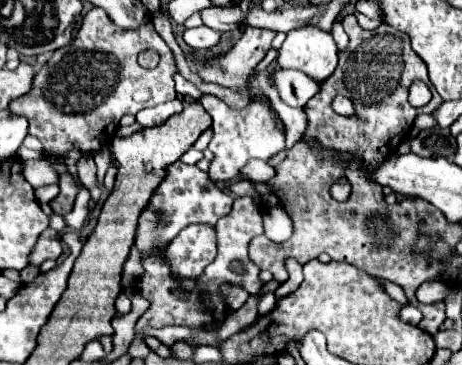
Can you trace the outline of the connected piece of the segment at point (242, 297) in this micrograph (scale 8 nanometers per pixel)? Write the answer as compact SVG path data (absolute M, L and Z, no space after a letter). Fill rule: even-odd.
M223 284L221 286L221 296L224 301L226 301L226 305L228 307L232 307L232 309L238 309L238 307L242 307L242 303L246 301L246 297L248 297L248 291L244 291L243 288Z

